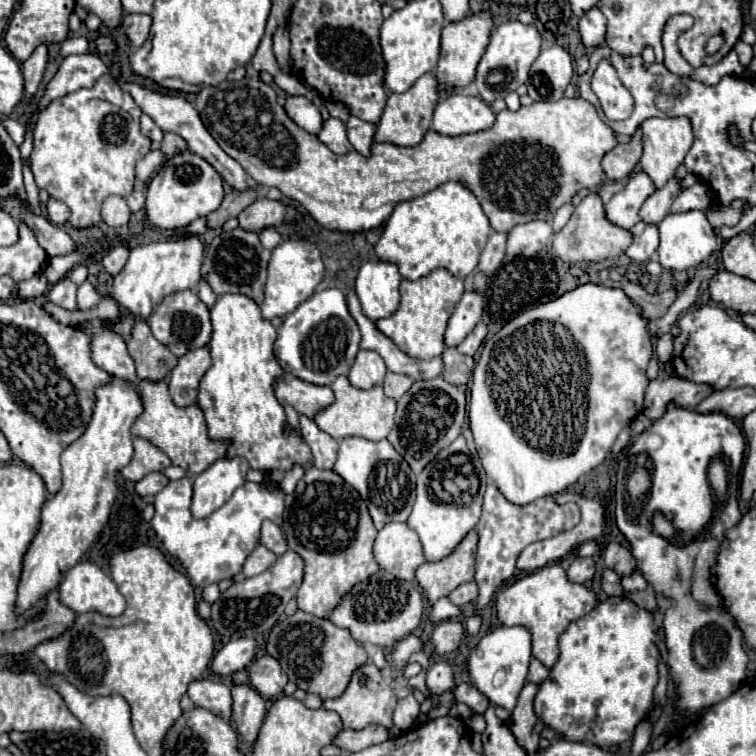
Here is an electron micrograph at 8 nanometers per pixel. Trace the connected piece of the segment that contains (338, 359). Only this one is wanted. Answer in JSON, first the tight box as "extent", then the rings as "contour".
{"extent":[274,288,360,386],"contour":[[[338,288],[314,292],[294,312],[290,312],[278,328],[278,338],[274,344],[274,356],[288,374],[320,386],[328,386],[340,374],[348,374],[358,350],[360,330],[348,310],[344,292]]]}

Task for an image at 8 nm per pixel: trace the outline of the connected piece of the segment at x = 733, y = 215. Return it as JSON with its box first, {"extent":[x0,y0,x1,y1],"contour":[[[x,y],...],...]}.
{"extent":[706,199,743,228],"contour":[[[737,199],[727,208],[720,208],[720,206],[718,206],[718,208],[710,208],[710,210],[706,212],[706,216],[708,216],[708,220],[710,220],[710,224],[712,224],[714,228],[720,228],[723,225],[734,226],[741,218],[743,206],[743,200]]]}

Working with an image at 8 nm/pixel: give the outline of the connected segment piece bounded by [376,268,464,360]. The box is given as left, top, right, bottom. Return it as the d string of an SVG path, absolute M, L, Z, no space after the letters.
M442 268L434 270L432 274L416 282L402 280L398 310L388 318L378 320L376 328L384 336L392 338L394 344L412 358L420 358L420 360L438 358L446 350L446 344L444 344L446 324L462 292L464 292L464 282L460 278L454 278L448 270L442 270Z

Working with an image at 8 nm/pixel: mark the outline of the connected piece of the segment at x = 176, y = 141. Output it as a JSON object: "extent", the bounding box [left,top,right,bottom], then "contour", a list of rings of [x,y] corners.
{"extent":[162,132,188,156],"contour":[[[166,132],[166,134],[164,134],[162,152],[164,152],[166,156],[174,156],[174,154],[184,152],[184,150],[188,150],[188,144],[186,144],[184,138],[180,138],[180,136],[174,134],[174,132]]]}

